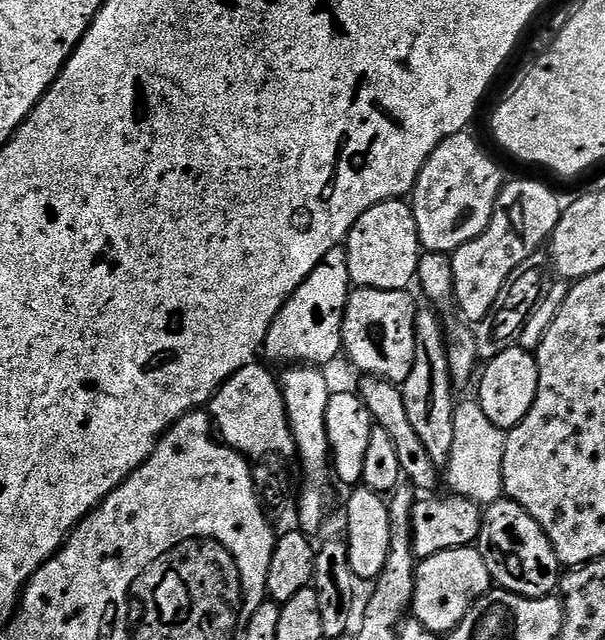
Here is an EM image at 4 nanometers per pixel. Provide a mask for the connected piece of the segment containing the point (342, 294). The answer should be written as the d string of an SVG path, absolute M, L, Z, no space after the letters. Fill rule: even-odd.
M335 246L332 250L327 250L321 264L309 272L301 288L289 296L273 320L263 341L262 353L265 358L267 354L266 361L327 368L335 357L340 357L343 348L343 313L352 289L346 249Z

